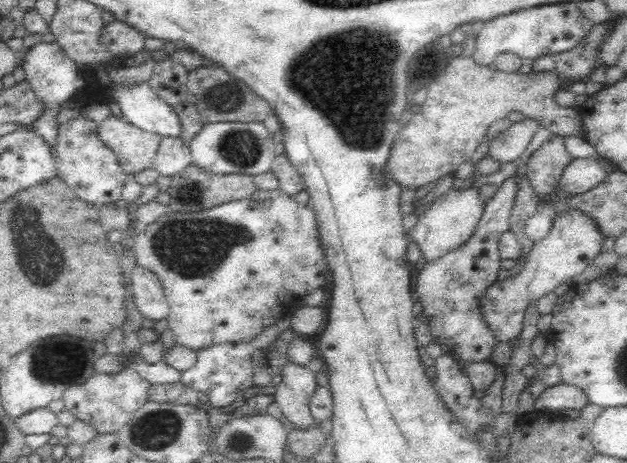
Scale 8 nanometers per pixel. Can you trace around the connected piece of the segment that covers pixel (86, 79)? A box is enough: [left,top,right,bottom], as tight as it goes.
[23,42,96,158]

